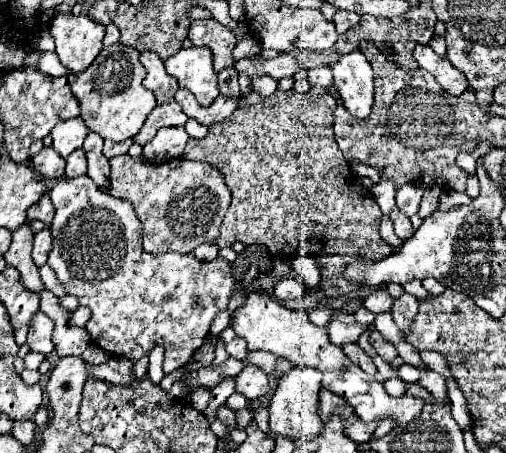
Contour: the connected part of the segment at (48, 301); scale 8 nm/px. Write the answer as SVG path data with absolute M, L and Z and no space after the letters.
M50 290L40 292L40 310L54 320L54 350L58 356L80 356L90 346L90 336L86 328L78 328L70 324L72 312L64 310L58 298Z

